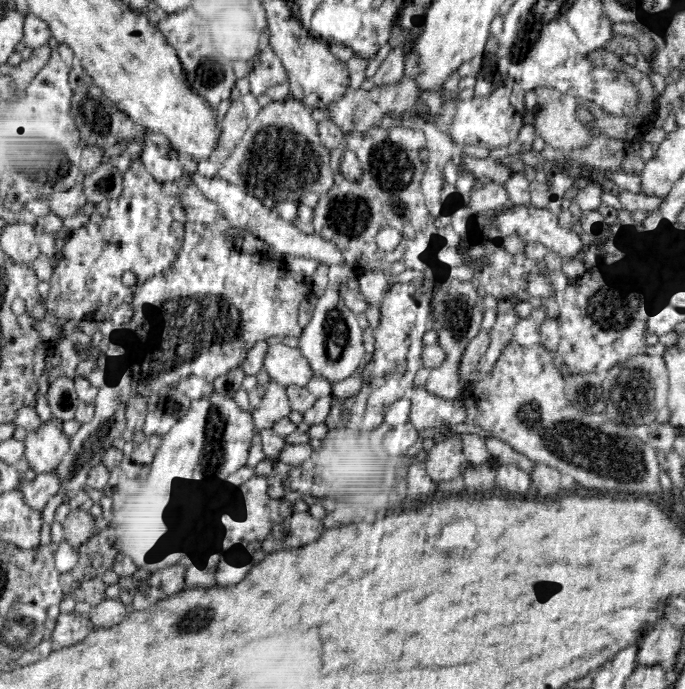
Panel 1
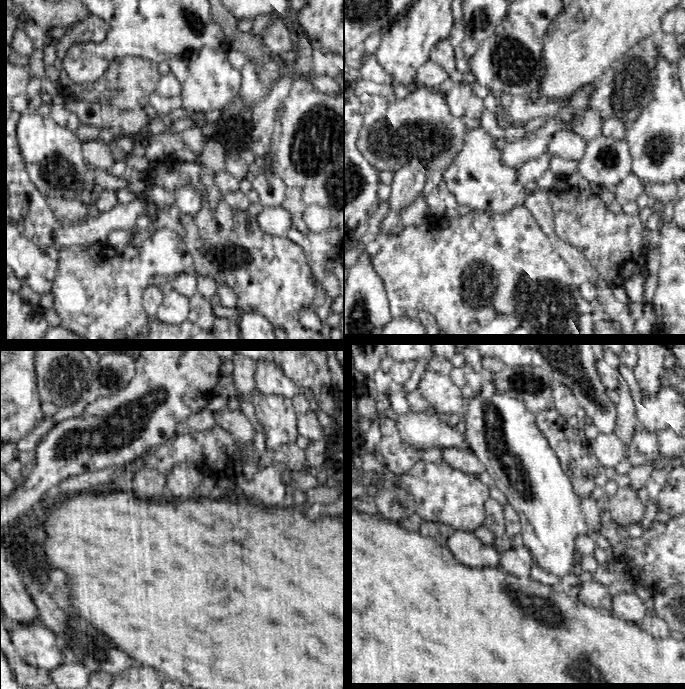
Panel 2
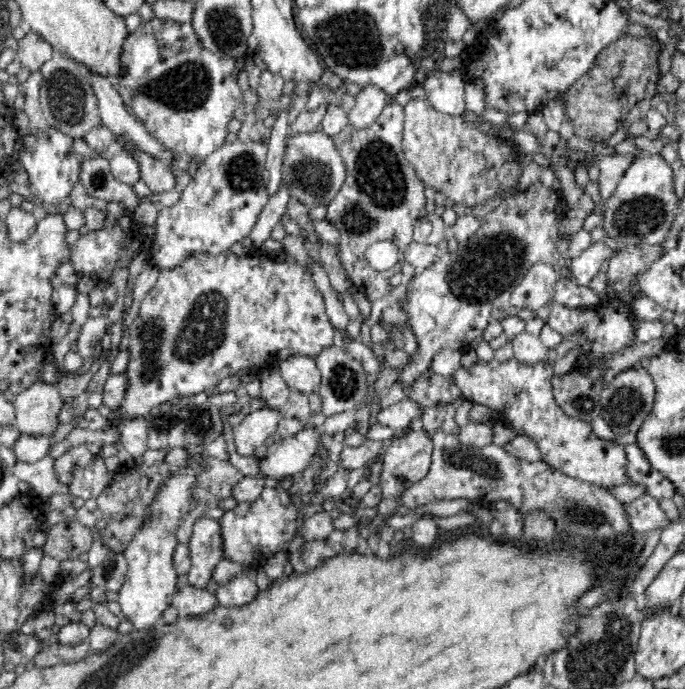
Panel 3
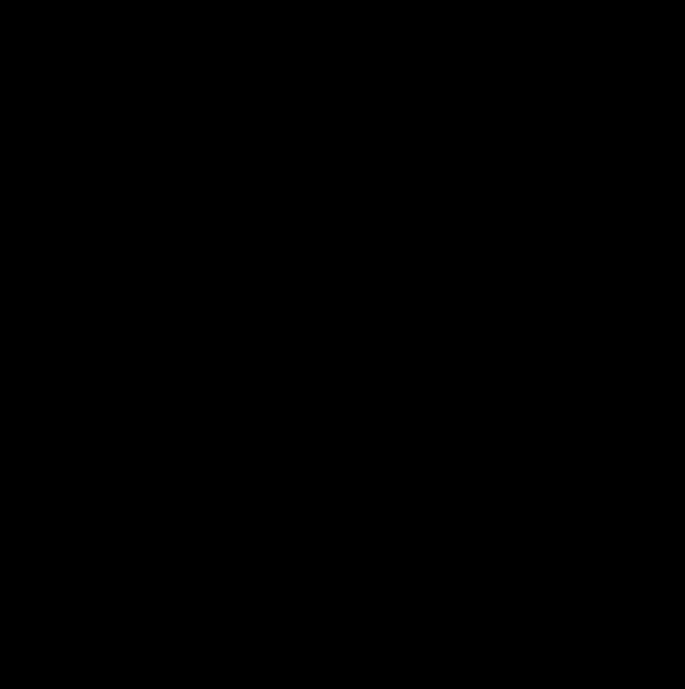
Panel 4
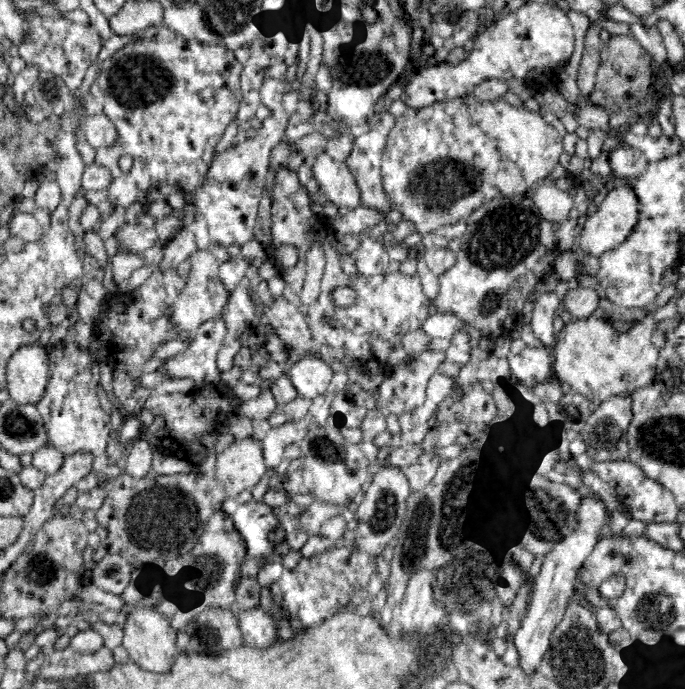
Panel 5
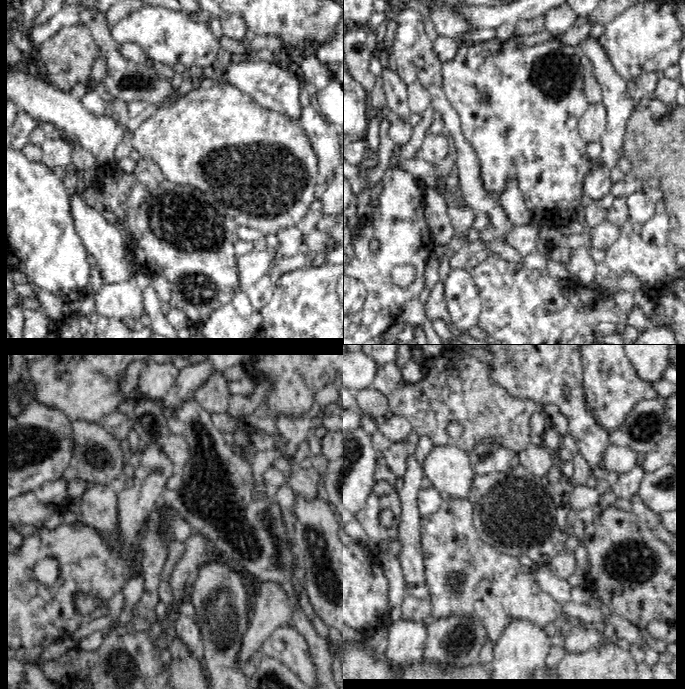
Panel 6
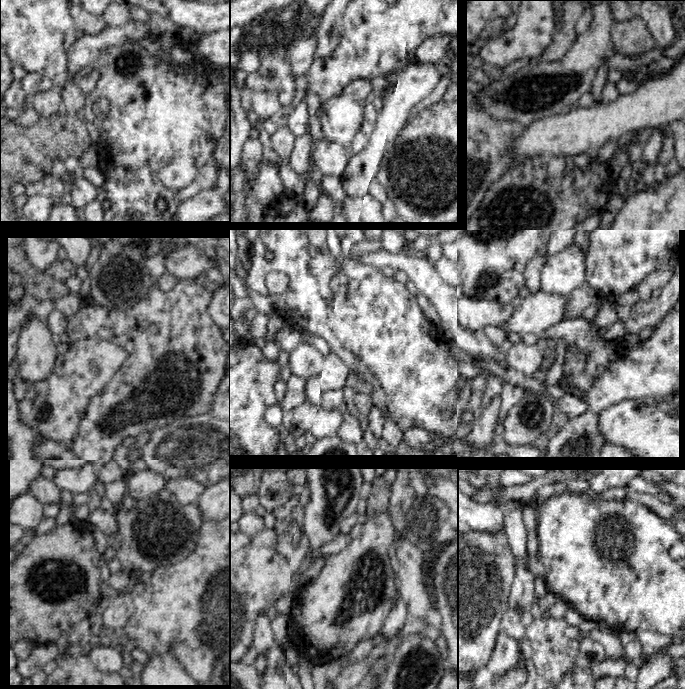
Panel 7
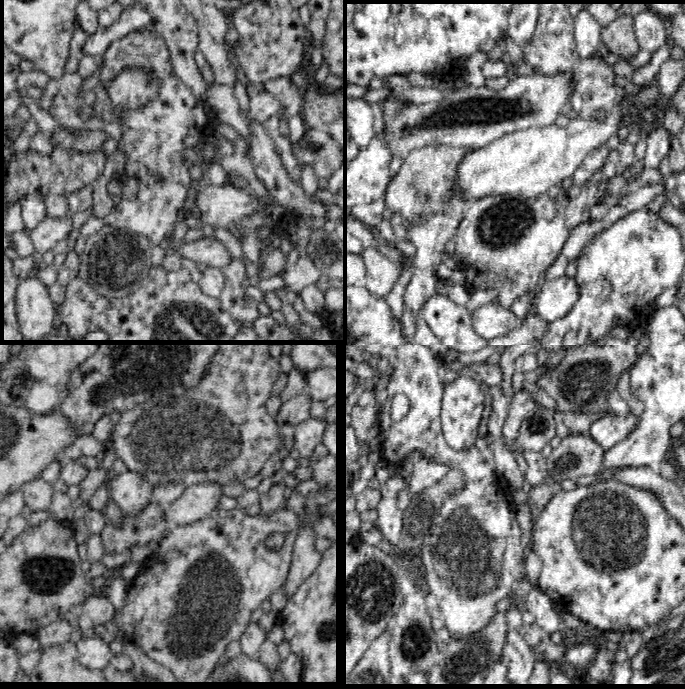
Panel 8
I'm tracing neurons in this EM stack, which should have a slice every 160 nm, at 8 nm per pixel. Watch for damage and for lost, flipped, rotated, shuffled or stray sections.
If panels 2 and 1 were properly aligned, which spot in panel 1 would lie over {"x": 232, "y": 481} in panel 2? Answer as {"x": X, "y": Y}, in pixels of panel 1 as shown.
{"x": 461, "y": 500}

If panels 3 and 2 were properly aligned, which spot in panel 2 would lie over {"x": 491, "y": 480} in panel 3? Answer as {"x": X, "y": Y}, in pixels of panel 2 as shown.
{"x": 202, "y": 461}

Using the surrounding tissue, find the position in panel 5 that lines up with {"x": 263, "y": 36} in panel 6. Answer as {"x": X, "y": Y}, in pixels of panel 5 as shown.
{"x": 428, "y": 43}

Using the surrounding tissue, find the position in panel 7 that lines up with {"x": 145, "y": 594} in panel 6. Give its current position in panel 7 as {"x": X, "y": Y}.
{"x": 549, "y": 586}

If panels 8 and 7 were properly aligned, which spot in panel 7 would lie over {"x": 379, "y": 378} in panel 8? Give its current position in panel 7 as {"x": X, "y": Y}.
{"x": 378, "y": 371}

